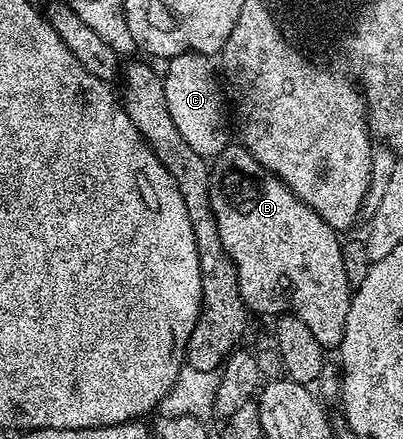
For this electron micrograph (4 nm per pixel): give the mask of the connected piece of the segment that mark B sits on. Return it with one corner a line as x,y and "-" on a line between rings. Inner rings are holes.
229,143
211,162
208,186
210,207
218,223
218,235
222,235
222,247
236,268
238,287
245,306
253,314
293,313
302,319
302,323
306,323
306,327
310,327
314,339
318,339
325,351
339,350
342,335
346,335
346,315
352,306
354,291
346,283
346,271
342,267
342,241
336,238
339,237
337,230
328,226
310,206
296,198
239,143

